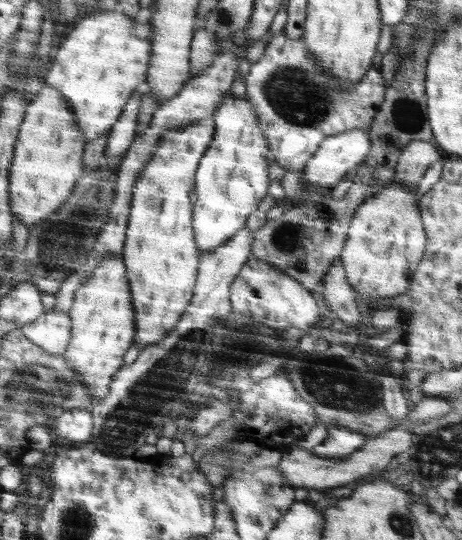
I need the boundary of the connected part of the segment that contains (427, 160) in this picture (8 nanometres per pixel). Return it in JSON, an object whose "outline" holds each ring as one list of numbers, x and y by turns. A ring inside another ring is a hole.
{"outline":[[433,139,409,142,399,156,394,174,397,182,405,182,411,190,417,190,419,181,433,162,440,160,439,146]]}

